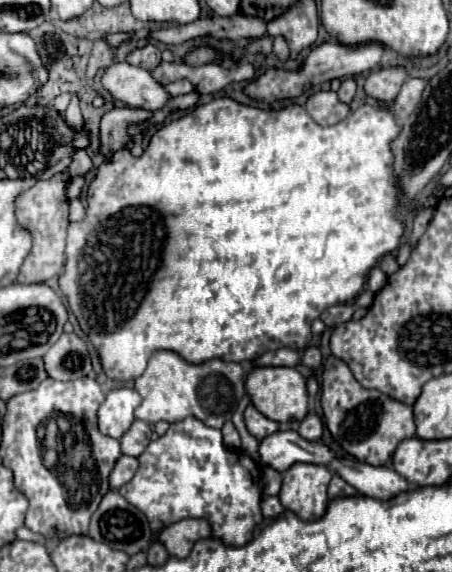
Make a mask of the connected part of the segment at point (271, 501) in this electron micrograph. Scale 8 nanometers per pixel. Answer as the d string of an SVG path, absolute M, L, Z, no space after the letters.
M265 497L261 501L261 511L263 511L263 517L277 517L283 513L283 505L279 497Z

